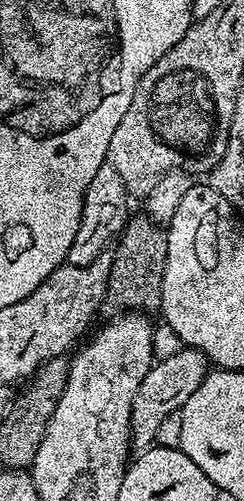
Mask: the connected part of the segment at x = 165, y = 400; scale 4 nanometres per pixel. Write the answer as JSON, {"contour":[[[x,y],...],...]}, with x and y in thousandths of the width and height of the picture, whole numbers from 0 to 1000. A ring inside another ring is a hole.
{"contour":[[[742,693],[730,709],[697,709],[697,717],[676,721],[643,719],[627,727],[623,739],[566,764],[566,788],[549,788],[541,806],[541,846],[537,894],[557,900],[627,894],[639,888],[648,852],[676,840],[680,828],[701,822],[738,822],[758,804],[828,772],[840,752],[861,743],[861,723],[832,705],[803,697]]]}

